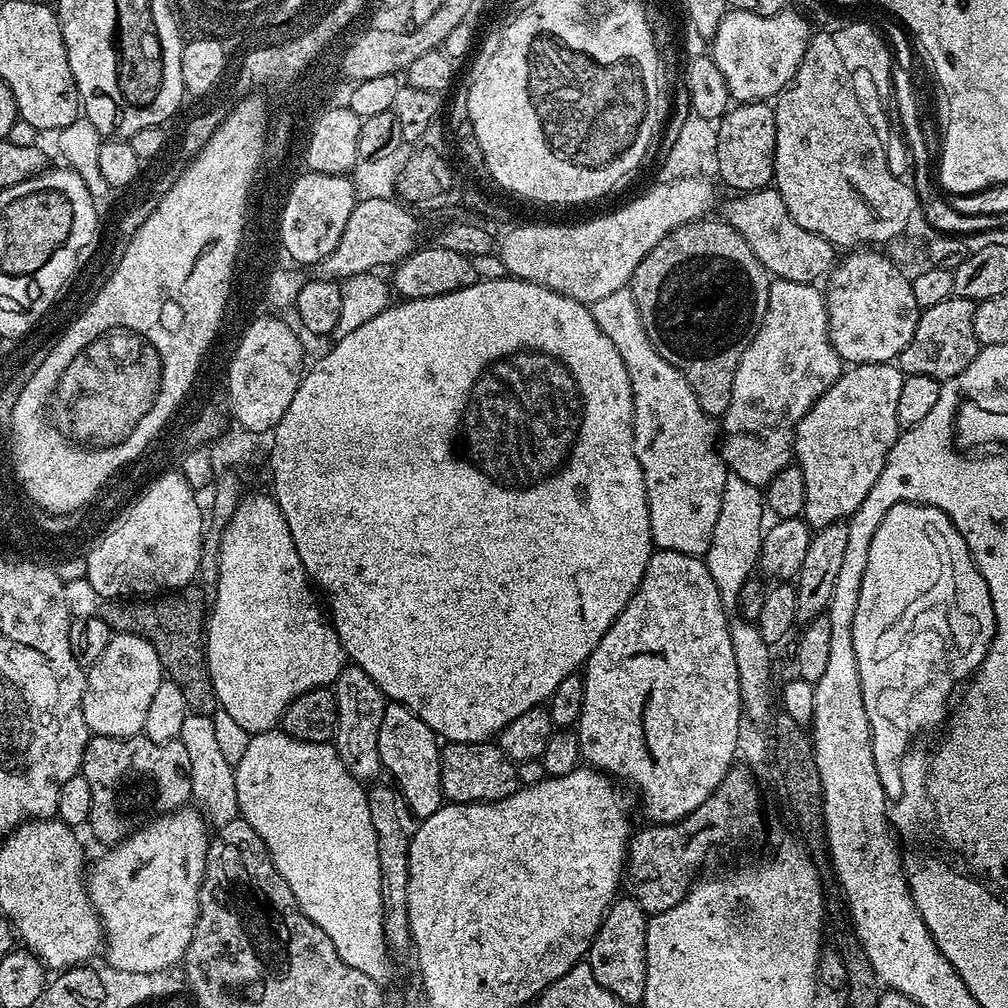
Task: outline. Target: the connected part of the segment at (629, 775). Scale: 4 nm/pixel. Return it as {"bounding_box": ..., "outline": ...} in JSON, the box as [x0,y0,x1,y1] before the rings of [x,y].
{"bounding_box":[578,550,741,825],"outline":[[[674,550],[653,551],[638,590],[582,669],[584,697],[578,725],[581,757],[597,772],[640,788],[640,804],[653,825],[676,824],[698,810],[737,759],[741,705],[727,614],[701,557]]]}

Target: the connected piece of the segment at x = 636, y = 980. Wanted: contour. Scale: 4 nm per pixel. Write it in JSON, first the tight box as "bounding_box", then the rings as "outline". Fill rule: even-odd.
{"bounding_box":[586,898,649,1006],"outline":[[[631,898],[613,900],[598,934],[588,948],[586,962],[598,978],[598,986],[610,990],[614,998],[626,1002],[629,1006],[643,1005],[646,994],[646,930],[649,913],[638,906]]]}

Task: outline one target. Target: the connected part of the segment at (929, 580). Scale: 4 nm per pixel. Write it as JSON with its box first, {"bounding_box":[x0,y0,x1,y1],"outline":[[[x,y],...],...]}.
{"bounding_box":[852,503,995,796],"outline":[[[899,503],[892,506],[882,518],[882,522],[878,522],[878,530],[874,530],[874,538],[870,542],[870,550],[866,554],[866,570],[862,574],[862,590],[858,590],[858,610],[854,610],[854,622],[852,623],[852,637],[854,638],[852,649],[858,658],[858,678],[862,690],[862,702],[866,706],[871,734],[876,736],[874,762],[886,796],[895,795],[900,789],[896,762],[900,757],[900,752],[903,751],[904,744],[907,744],[908,736],[911,736],[914,729],[921,728],[924,724],[935,724],[938,719],[947,719],[948,710],[942,705],[944,692],[954,694],[960,682],[962,684],[967,681],[979,670],[980,663],[988,656],[988,648],[992,645],[995,633],[994,602],[990,602],[990,590],[986,586],[986,578],[982,578],[962,534],[958,534],[958,530],[950,522],[949,516],[940,508],[930,507],[928,504]]]}

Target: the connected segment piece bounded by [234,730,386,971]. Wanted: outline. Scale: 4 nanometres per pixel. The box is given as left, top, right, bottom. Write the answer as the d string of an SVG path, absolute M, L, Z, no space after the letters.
M283 730L258 732L249 740L252 741L245 746L240 761L237 759L234 764L238 802L240 803L239 815L247 824L254 826L254 830L258 830L262 842L272 856L278 874L282 874L282 878L286 878L294 898L300 901L300 910L306 914L306 918L310 918L310 922L314 922L332 936L335 949L338 950L342 962L346 962L349 966L356 966L358 970L376 968L380 971L382 946L386 946L384 941L384 911L382 910L382 882L378 868L378 838L374 830L374 822L370 820L370 802L365 785L352 777L350 770L346 770L346 766L342 766L340 756L331 743L300 741L298 738L288 736Z

